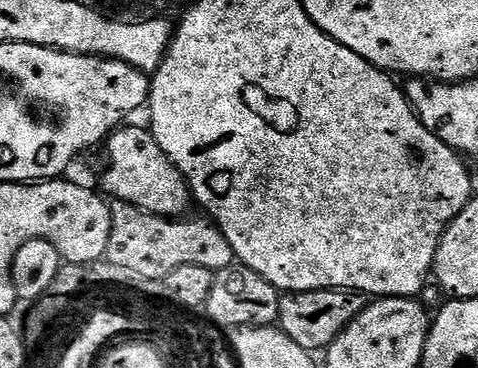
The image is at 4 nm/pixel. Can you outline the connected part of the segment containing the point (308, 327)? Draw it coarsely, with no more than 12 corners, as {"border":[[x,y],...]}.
{"border":[[353,289],[283,293],[277,325],[325,351],[368,305]]}

